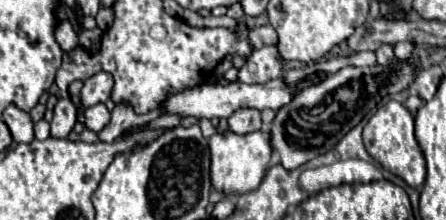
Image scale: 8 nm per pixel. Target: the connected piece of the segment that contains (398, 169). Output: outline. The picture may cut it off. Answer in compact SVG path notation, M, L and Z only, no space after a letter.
M390 100L382 108L378 108L378 112L364 126L362 136L364 136L364 144L366 144L368 154L376 162L380 162L380 166L384 170L402 178L412 188L420 188L424 184L424 180L426 180L426 160L424 160L422 148L418 146L418 140L414 136L414 118L406 110L406 106L402 106L396 100Z

